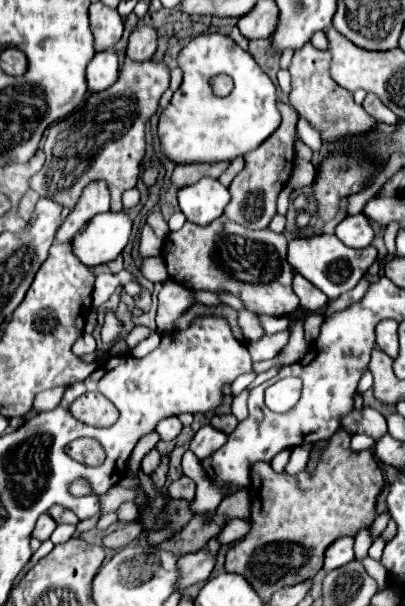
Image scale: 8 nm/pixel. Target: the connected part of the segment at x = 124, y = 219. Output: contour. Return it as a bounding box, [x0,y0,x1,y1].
[72,212,132,268]

